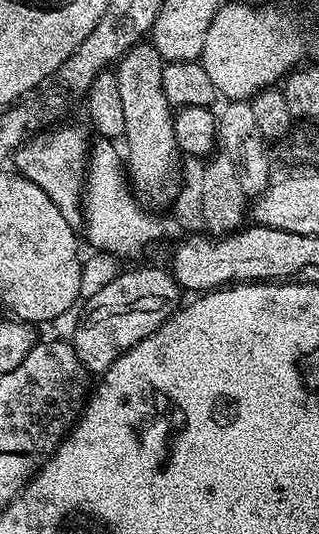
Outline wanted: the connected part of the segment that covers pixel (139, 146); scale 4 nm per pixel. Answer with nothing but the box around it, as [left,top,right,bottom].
[114,43,181,211]

